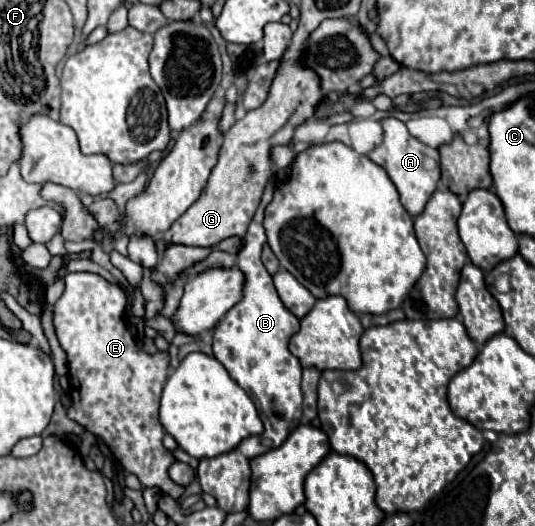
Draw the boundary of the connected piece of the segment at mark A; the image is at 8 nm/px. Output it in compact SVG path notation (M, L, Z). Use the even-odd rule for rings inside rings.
M385 118L381 122L381 126L385 130L385 138L375 150L369 152L369 158L387 172L387 176L391 178L391 182L395 184L395 188L401 194L401 204L411 214L411 218L417 218L423 212L429 198L433 196L433 192L437 190L437 182L441 176L439 152L435 148L419 142L417 138L413 138L407 132L407 126L397 118Z

